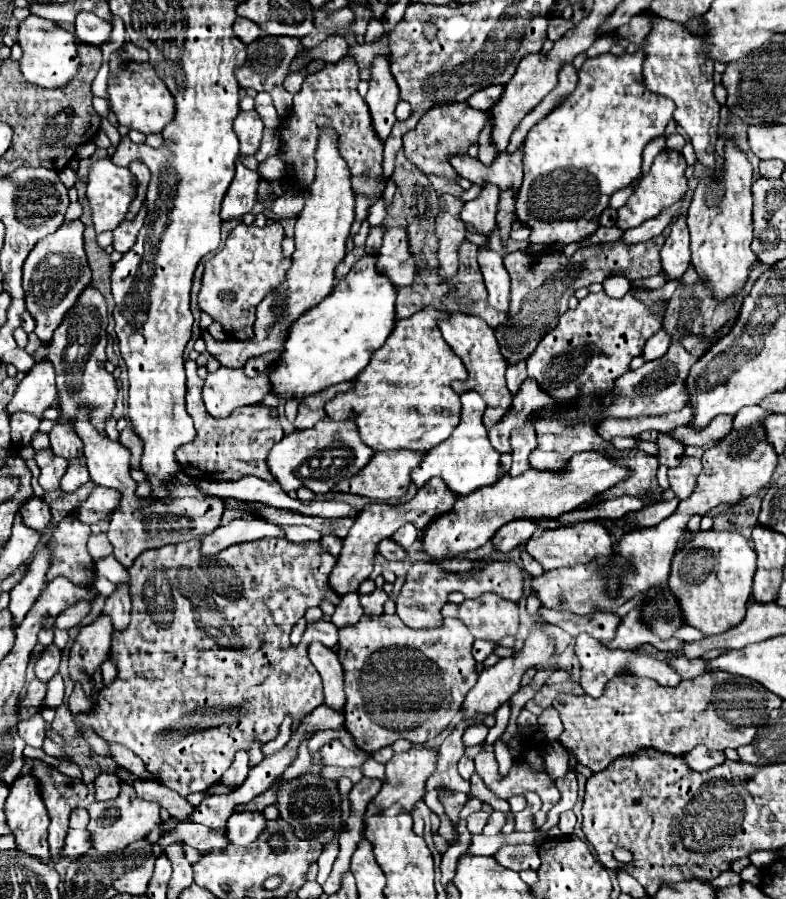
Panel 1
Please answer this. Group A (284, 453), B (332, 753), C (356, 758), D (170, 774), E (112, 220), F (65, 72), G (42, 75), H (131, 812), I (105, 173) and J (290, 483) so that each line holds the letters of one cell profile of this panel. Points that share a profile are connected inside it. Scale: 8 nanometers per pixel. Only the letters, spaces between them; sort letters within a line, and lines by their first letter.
A J
B C
D
E I
F G
H

